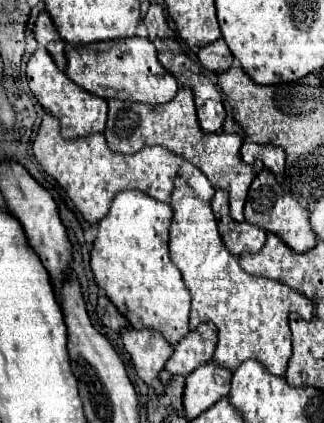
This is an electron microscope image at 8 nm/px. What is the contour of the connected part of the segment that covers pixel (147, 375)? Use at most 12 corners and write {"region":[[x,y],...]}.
{"region":[[129,328],[121,340],[139,378],[163,394],[159,372],[173,346],[157,330]]}

